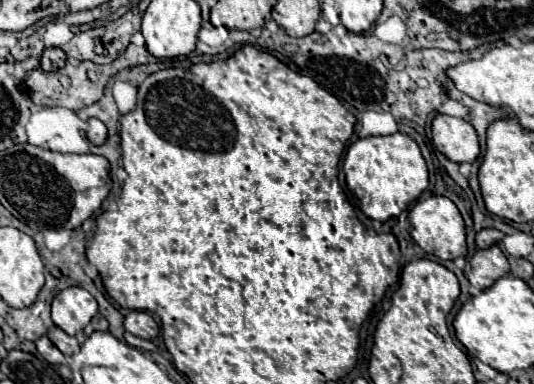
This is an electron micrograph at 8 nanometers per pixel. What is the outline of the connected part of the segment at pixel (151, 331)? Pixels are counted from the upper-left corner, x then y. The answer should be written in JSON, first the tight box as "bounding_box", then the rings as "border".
{"bounding_box":[125,311,159,339],"border":[[[129,311],[125,315],[125,331],[141,339],[155,339],[159,335],[159,325],[147,311]]]}

